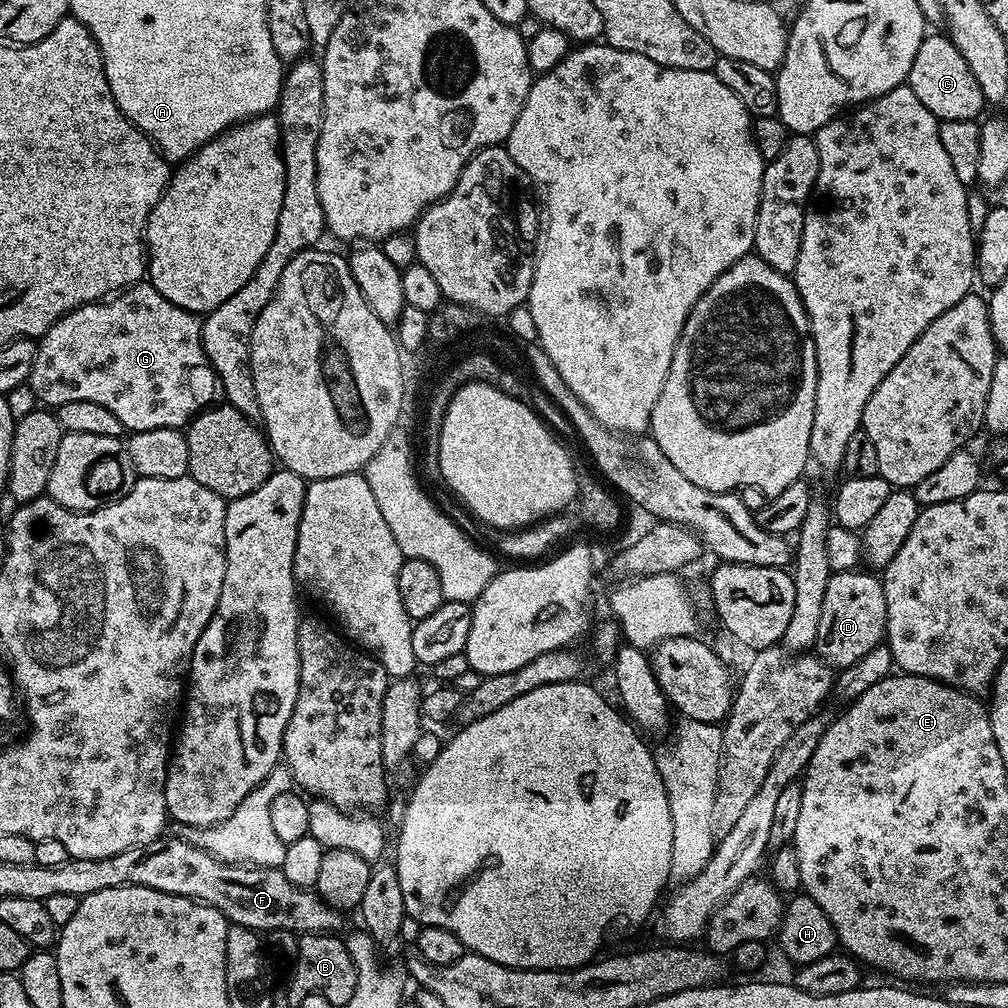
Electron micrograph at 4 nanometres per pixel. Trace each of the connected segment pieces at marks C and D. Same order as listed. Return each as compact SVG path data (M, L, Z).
M944 34L941 36L925 35L924 41L918 46L918 54L914 54L914 66L910 66L910 74L906 83L914 90L914 94L918 94L922 106L926 106L926 110L933 112L939 121L976 120L979 112L986 108L984 95L978 82L974 80L974 74L970 72L970 66L966 66L966 58L958 54L958 46L954 46L954 42Z
M868 570L833 572L830 582L826 582L826 598L822 602L822 619L818 622L815 655L836 670L854 666L854 662L858 662L858 658L866 658L874 646L885 643L887 630L883 579Z

